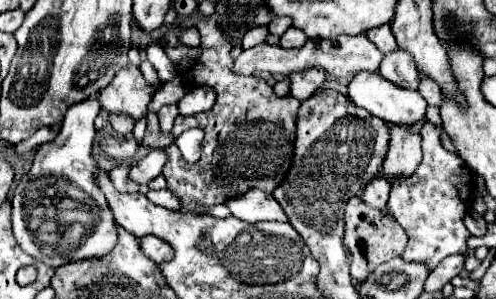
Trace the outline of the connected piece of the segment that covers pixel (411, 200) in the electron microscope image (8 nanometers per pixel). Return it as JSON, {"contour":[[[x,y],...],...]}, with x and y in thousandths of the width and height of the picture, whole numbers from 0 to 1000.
{"contour":[[[859,405],[851,425],[851,545],[827,592],[802,592],[790,612],[782,706],[815,759],[827,806],[810,846],[815,873],[853,880],[871,906],[903,853],[940,853],[935,900],[956,906],[968,873],[956,853],[956,833],[940,819],[948,773],[935,753],[940,706],[952,699],[956,659],[956,599],[952,565],[927,532],[927,518],[907,512],[891,485],[891,431]]]}

